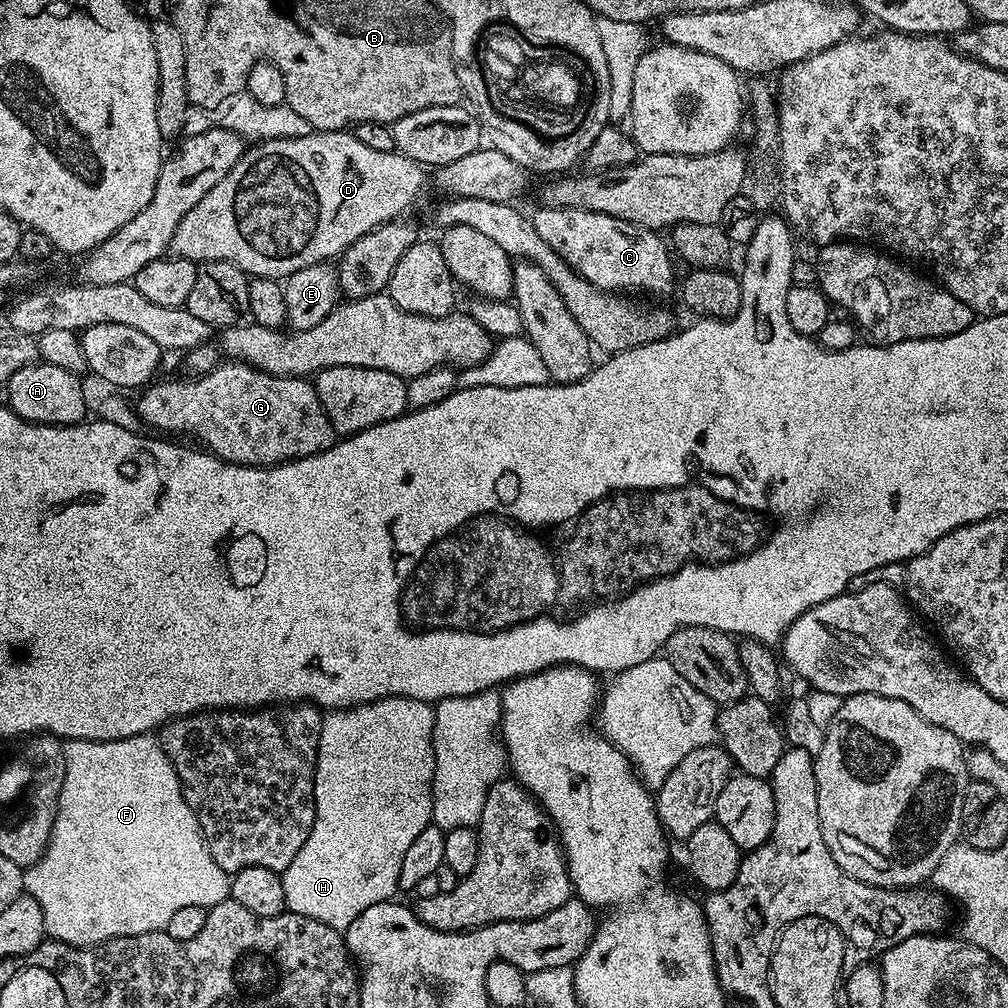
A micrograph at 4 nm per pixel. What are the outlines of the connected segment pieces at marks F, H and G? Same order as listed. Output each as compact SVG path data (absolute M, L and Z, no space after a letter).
M155 735L131 736L121 740L69 740L64 744L64 781L48 849L38 863L24 868L24 892L33 896L38 906L42 906L44 930L51 939L78 948L90 948L92 945L107 944L120 936L137 936L167 929L172 915L185 906L213 908L218 902L229 899L230 876L222 870L222 866L218 866L218 862L214 862L200 832L198 818L186 802L178 774Z
M383 696L380 700L375 700L369 704L356 704L352 708L337 708L329 711L324 716L322 722L322 734L320 735L320 741L318 742L318 754L316 755L316 773L314 774L314 806L316 807L316 820L312 823L312 829L310 830L310 838L306 838L306 842L302 842L302 850L298 850L298 854L294 854L294 862L290 862L290 866L283 872L284 877L284 889L286 890L286 908L287 911L294 914L302 914L306 918L314 918L318 922L322 922L326 926L335 928L337 930L343 930L350 926L350 922L354 922L354 918L358 918L358 914L362 914L362 911L366 910L369 906L380 904L382 901L393 899L395 892L398 892L398 875L402 868L402 858L406 854L406 849L414 843L414 838L418 838L418 834L422 834L422 830L426 830L426 826L432 823L432 731L434 730L434 708L429 701L415 700L414 698L406 698L405 696Z
M221 362L217 368L210 374L205 376L197 376L195 378L179 378L180 380L168 380L165 384L151 385L152 392L156 396L168 396L168 400L155 400L154 397L148 396L144 400L144 412L142 410L143 419L157 420L164 428L173 428L176 432L185 432L188 436L193 436L196 440L201 440L203 447L212 455L217 456L219 460L224 460L228 464L248 464L252 468L271 468L274 464L285 464L287 460L297 460L298 458L306 458L313 456L319 452L325 452L331 444L335 444L338 435L331 425L330 418L327 417L319 402L319 395L316 393L315 383L311 379L301 378L299 376L272 376L269 372L263 372L257 368L252 368L249 364L241 364L239 362Z

